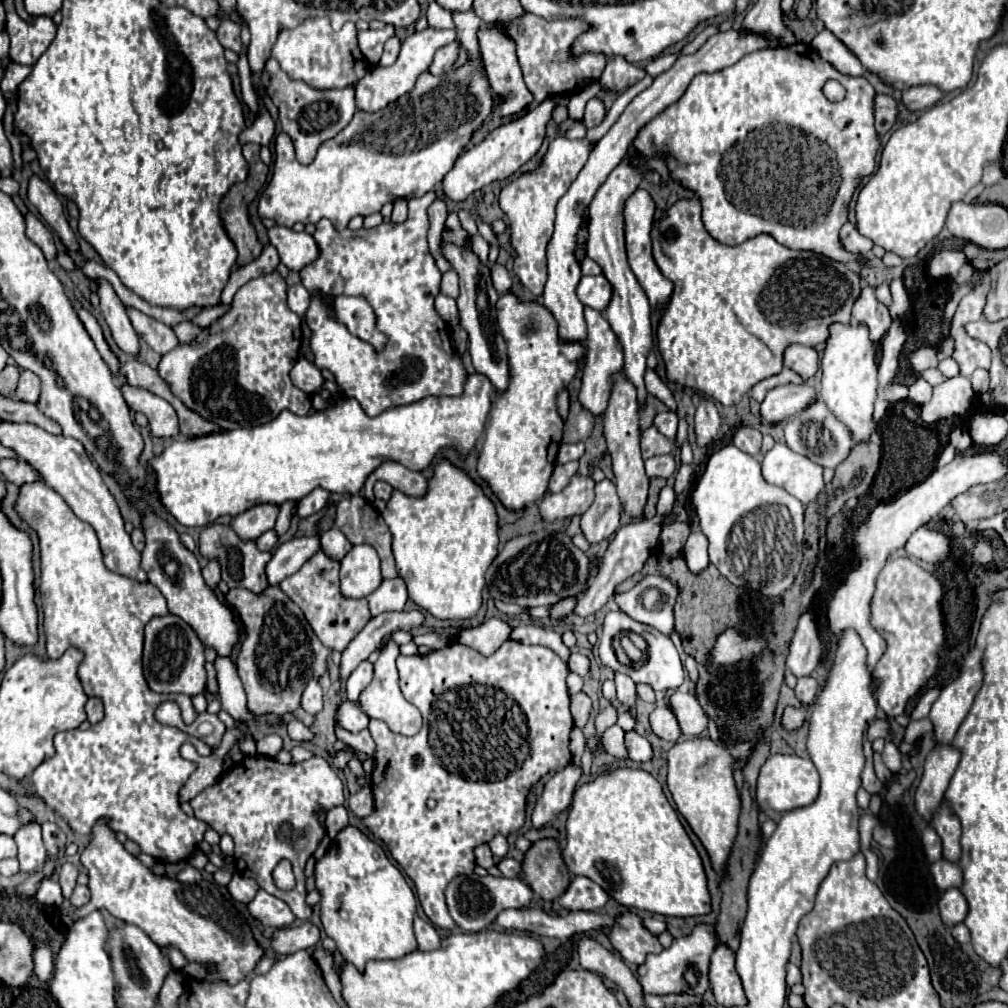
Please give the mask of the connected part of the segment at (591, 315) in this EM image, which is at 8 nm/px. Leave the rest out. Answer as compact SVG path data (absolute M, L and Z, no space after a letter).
M584 308L584 318L588 324L588 336L586 336L586 346L588 352L584 356L584 370L582 370L582 388L578 394L580 404L590 412L590 414L604 414L606 404L608 404L608 394L610 394L610 376L618 370L624 368L624 354L618 346L618 338L612 332L608 320L602 316L602 312Z

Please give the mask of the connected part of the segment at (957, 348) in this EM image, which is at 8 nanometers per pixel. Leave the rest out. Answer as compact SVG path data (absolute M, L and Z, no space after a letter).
M978 300L974 308L966 310L966 314L956 314L954 322L950 325L949 336L954 340L952 358L958 362L962 376L972 376L976 368L986 368L986 370L990 368L990 348L984 342L970 338L964 330L968 322L984 318L982 308L984 308L984 300Z

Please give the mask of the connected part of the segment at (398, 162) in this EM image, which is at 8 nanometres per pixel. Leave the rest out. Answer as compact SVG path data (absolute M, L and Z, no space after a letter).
M474 10L454 12L452 16L454 16L456 32L460 34L462 42L470 42L470 56L462 68L440 76L432 76L424 72L418 76L418 82L412 92L398 98L384 110L372 112L372 114L358 110L352 122L344 130L340 130L334 138L322 142L322 146L316 152L316 158L308 166L296 160L292 140L286 132L280 132L276 136L274 174L258 200L260 218L272 218L278 226L288 226L288 228L292 228L296 222L318 224L322 218L328 218L334 226L338 226L338 230L344 230L350 218L356 214L368 216L368 214L380 212L380 208L386 202L392 202L396 198L422 196L428 190L434 190L442 182L442 178L452 170L464 144L470 140L470 134L484 120L490 118L490 110L492 110L492 90L482 68L478 40L476 40L476 30L482 24L482 20L474 14Z

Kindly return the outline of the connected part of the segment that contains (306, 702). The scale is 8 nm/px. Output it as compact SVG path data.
M310 680L302 694L302 708L308 714L318 714L322 710L322 690L316 680Z

